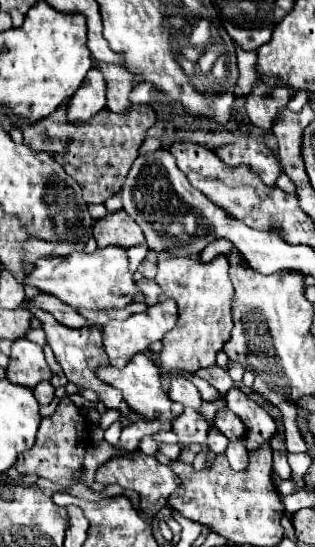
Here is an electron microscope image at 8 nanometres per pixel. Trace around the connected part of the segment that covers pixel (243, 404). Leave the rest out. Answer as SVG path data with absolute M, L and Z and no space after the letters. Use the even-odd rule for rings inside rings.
M232 385L224 393L224 401L228 409L244 421L248 433L248 449L260 447L264 441L270 441L270 437L276 433L276 423L268 409L250 399L250 395L242 393L236 385Z

